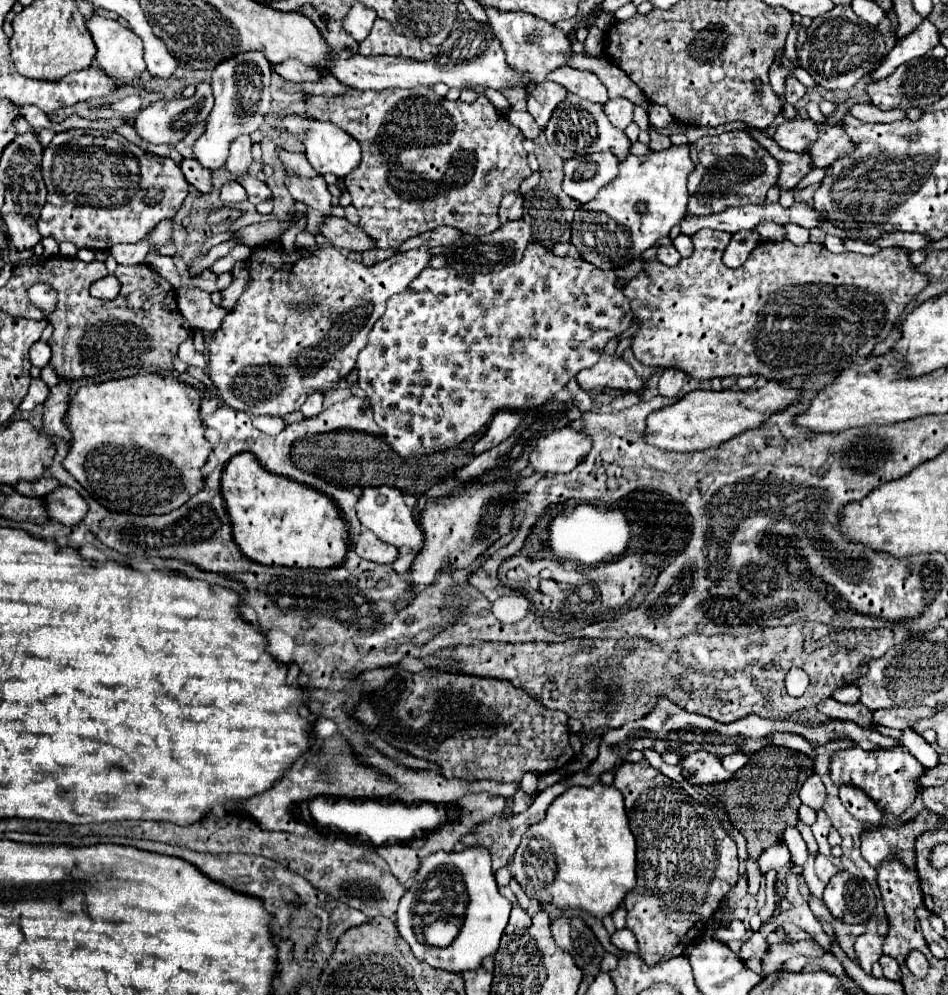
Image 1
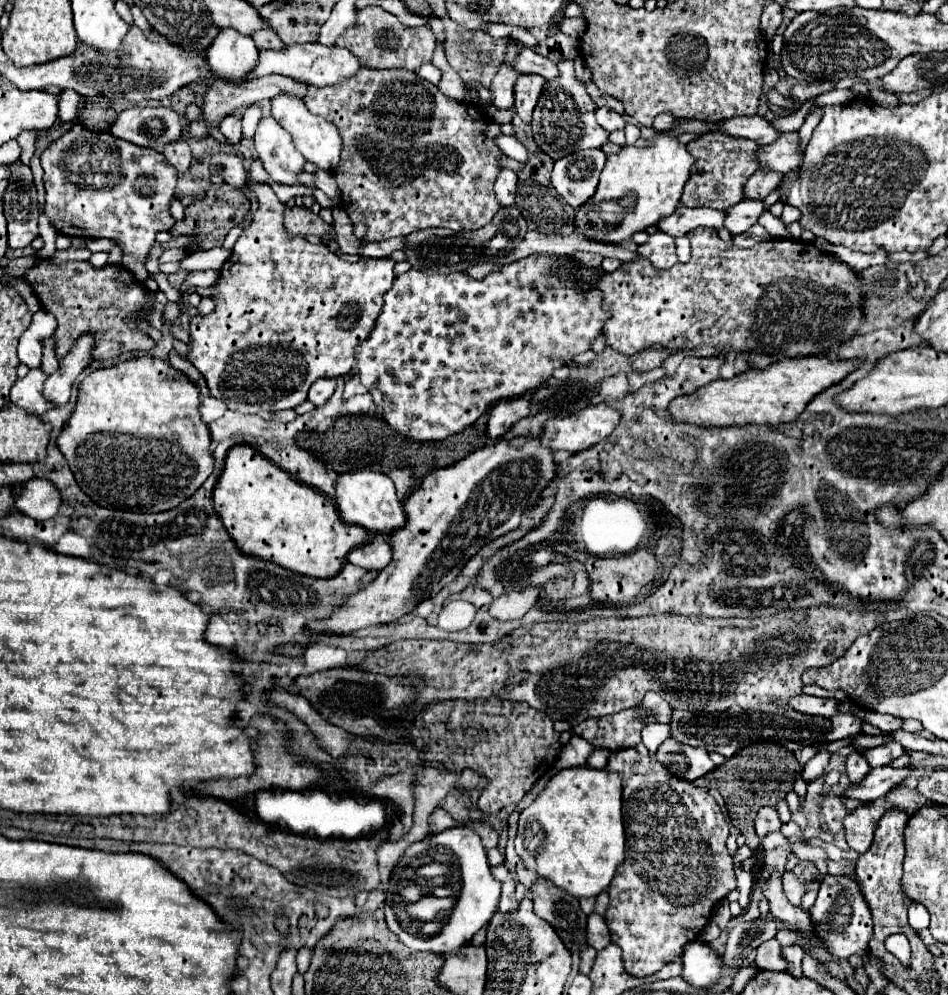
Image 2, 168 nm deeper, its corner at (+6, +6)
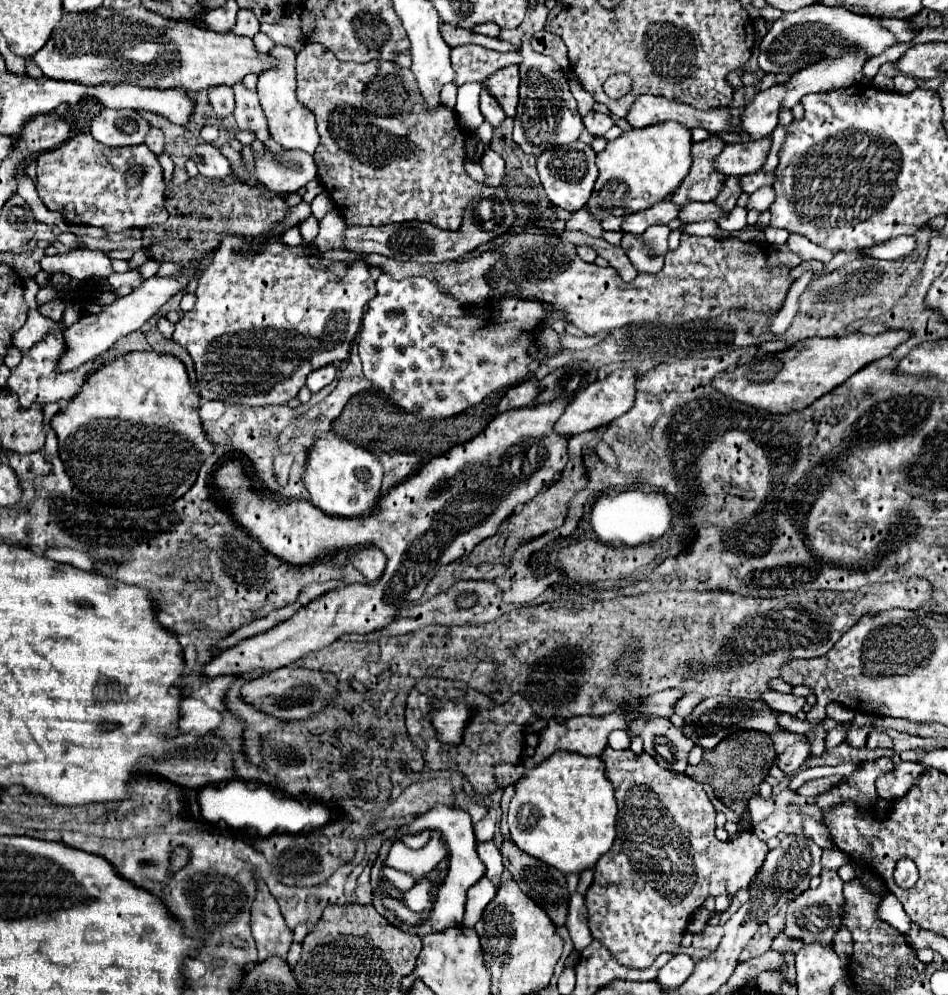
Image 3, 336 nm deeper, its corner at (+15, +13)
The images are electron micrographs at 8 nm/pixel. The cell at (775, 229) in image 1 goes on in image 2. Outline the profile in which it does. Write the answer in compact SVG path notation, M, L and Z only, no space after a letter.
M740 201L738 205L726 211L726 229L736 235L748 231L752 225L758 223L758 217L764 213L762 201Z

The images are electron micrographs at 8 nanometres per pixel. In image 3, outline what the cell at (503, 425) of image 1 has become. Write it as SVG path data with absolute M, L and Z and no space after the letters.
M527 380L521 382L513 388L507 390L507 394L501 398L501 402L497 404L497 412L509 412L515 408L525 408L529 404L533 404L533 398L537 396L537 380Z

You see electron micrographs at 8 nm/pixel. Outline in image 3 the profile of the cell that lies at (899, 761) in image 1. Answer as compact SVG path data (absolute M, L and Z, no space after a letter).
M871 732L867 738L867 748L875 750L875 748L893 748L893 740L885 734L885 732Z

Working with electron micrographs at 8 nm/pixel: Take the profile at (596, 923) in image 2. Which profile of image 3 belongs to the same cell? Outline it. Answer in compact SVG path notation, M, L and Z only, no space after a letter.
M573 894L569 902L569 916L567 916L567 930L571 934L571 940L575 944L575 950L583 950L589 942L593 942L591 930L589 930L589 916L585 898L581 894Z

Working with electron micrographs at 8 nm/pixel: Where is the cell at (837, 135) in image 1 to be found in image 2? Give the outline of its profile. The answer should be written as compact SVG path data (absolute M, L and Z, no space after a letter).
M782 133L778 141L758 149L758 163L762 171L792 173L802 165L802 153L798 151L798 133Z

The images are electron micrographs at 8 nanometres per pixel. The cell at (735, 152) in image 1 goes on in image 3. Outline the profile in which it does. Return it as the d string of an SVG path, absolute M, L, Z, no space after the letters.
M709 136L707 140L695 142L691 148L693 166L681 186L673 194L673 202L685 206L693 200L711 202L723 190L725 174L715 168L715 158L725 148L725 142L719 136Z

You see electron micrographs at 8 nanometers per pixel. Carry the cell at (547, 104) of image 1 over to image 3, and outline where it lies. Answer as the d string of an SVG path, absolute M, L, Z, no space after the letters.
M509 66L505 70L497 70L497 74L493 74L489 82L485 82L489 92L493 92L493 96L497 98L507 116L515 116L519 102L519 80L521 80L519 68Z

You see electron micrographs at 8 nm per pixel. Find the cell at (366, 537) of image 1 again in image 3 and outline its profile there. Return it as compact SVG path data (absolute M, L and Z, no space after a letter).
M365 546L365 548L357 550L349 560L351 560L351 564L353 564L369 582L375 582L375 580L383 574L385 562L387 562L385 554L383 554L379 548L375 548L375 546Z

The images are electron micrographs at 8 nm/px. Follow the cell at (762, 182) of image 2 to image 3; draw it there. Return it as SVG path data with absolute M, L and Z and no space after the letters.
M729 176L725 180L725 186L723 186L721 194L715 198L715 202L719 206L725 206L725 210L733 210L739 196L741 196L741 192L743 192L741 190L741 176Z

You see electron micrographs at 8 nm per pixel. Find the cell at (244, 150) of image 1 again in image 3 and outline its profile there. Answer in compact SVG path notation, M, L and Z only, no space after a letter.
M215 86L209 90L209 102L219 118L227 118L235 110L233 90L229 86Z

